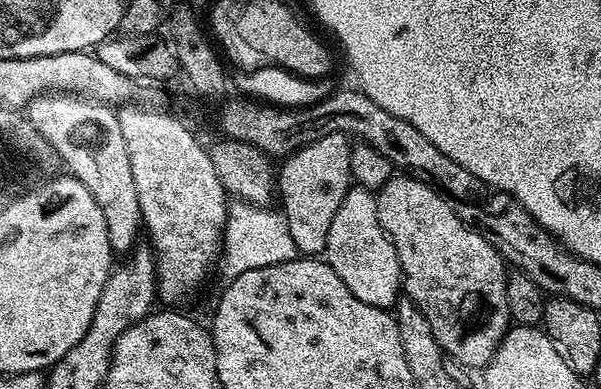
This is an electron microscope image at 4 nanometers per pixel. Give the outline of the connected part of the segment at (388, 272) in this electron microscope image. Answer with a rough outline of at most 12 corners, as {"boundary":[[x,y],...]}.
{"boundary":[[354,186],[324,258],[358,300],[397,303],[404,280],[377,199]]}

